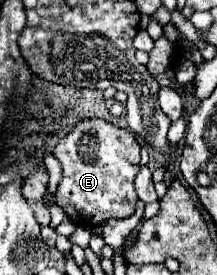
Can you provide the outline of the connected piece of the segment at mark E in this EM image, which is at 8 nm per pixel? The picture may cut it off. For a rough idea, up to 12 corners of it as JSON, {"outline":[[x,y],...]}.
{"outline":[[80,121],[54,147],[56,205],[82,227],[136,209],[136,135]]}

